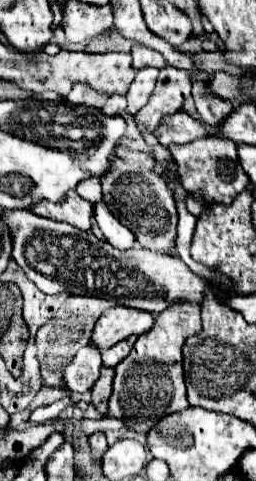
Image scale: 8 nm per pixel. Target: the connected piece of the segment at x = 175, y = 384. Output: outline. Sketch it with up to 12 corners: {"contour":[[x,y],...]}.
{"contour":[[169,305],[115,367],[107,417],[135,433],[185,407],[181,347],[201,305]]}

